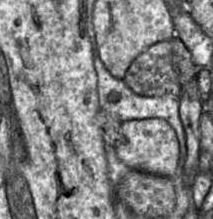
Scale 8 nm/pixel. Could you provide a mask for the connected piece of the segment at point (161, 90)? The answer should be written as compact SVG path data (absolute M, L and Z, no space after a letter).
M171 41L157 42L139 54L123 78L137 95L180 97L181 84L172 67Z

